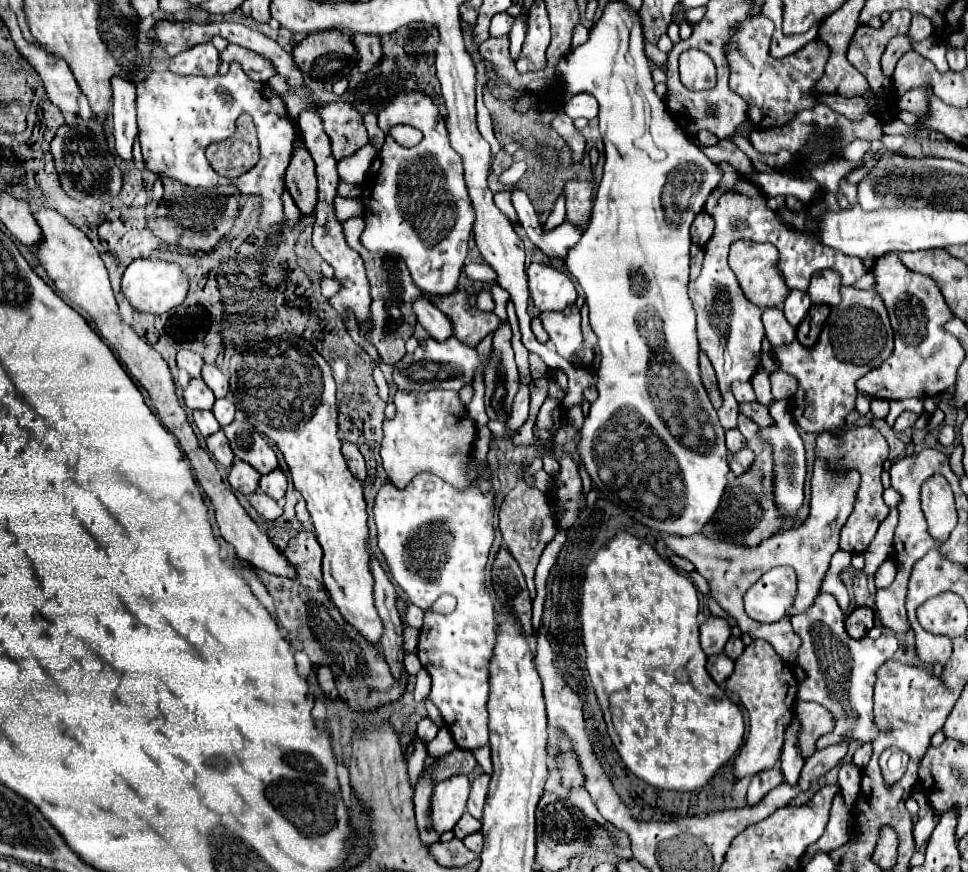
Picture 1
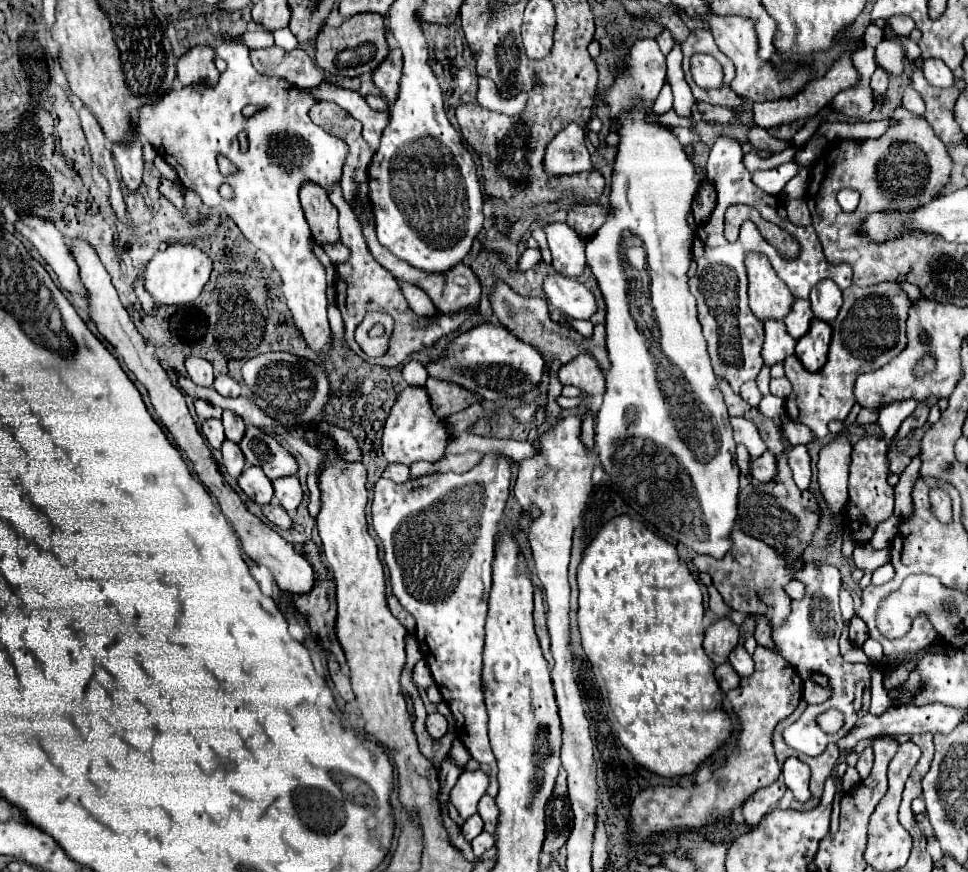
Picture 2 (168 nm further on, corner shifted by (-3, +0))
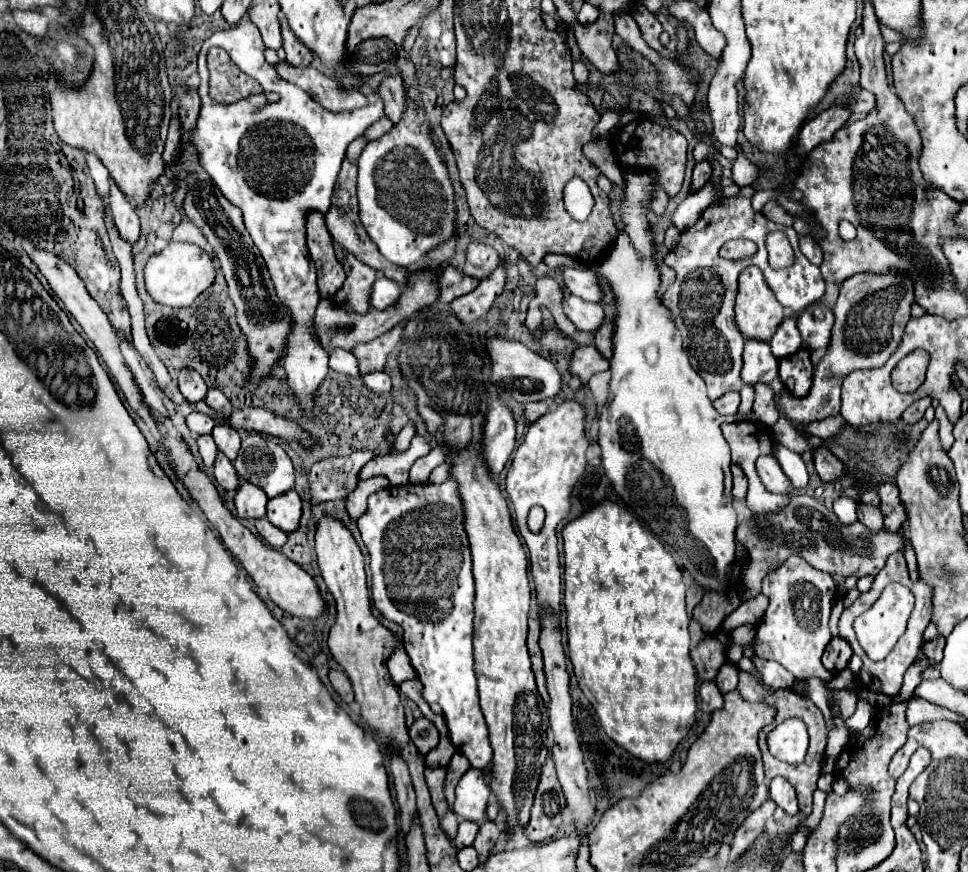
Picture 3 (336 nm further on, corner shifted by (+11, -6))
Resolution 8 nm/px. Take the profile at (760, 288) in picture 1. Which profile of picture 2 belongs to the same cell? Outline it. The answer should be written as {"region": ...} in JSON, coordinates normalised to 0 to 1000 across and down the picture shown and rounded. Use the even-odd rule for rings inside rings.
{"region":[[[775,288],[769,297],[773,322],[775,322],[775,354],[777,359],[791,368],[791,366],[810,366],[820,347],[818,336],[814,334],[812,325],[806,322],[789,290]]]}

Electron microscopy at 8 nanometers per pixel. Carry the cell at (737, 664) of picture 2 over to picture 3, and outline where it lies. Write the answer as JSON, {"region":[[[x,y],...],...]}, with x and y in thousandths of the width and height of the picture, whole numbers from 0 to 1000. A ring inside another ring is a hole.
{"region":[[[748,760],[748,765],[744,765],[744,772],[742,772],[742,776],[740,776],[740,786],[742,786],[744,795],[758,792],[758,790],[760,790],[760,779],[762,779],[760,765]]]}

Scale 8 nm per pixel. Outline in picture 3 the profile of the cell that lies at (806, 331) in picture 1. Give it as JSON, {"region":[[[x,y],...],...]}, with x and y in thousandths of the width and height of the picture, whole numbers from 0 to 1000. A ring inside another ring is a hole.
{"region":[[[829,400],[822,409],[812,409],[806,414],[806,437],[820,455],[833,455],[839,442],[839,416],[837,405]]]}

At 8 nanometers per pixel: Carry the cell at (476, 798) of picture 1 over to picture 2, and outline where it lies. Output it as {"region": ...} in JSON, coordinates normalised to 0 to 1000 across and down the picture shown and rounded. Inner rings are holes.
{"region":[[[500,912],[494,921],[494,935],[500,942],[500,951],[506,953],[510,958],[510,948],[512,948],[512,937],[514,937],[514,928],[510,923],[510,916],[506,912]]]}

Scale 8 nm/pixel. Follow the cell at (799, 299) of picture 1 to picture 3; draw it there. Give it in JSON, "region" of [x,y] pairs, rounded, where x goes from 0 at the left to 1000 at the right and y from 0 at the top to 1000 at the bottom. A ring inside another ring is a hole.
{"region":[[[812,364],[808,373],[804,375],[802,384],[795,389],[795,400],[802,412],[816,409],[829,400],[826,380],[822,377],[822,368],[818,364]]]}

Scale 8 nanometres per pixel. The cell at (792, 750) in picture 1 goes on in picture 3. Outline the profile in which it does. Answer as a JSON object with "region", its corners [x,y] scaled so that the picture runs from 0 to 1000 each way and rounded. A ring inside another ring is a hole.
{"region":[[[802,891],[795,898],[795,916],[808,925],[814,935],[822,935],[824,932],[824,919],[822,919],[822,909],[818,905],[818,900],[814,900],[814,896],[810,896],[808,891]]]}

